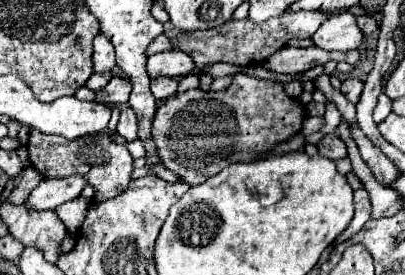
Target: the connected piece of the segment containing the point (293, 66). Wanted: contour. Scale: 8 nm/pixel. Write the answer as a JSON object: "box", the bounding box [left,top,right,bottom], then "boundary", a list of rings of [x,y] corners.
{"box":[263,47,359,73],"boundary":[[[285,47],[273,53],[269,61],[263,63],[263,67],[271,69],[273,73],[303,73],[315,65],[325,65],[327,61],[347,61],[355,65],[359,61],[359,51],[349,51],[349,53],[329,53],[317,47],[307,47],[307,49],[295,49],[295,47]]]}

